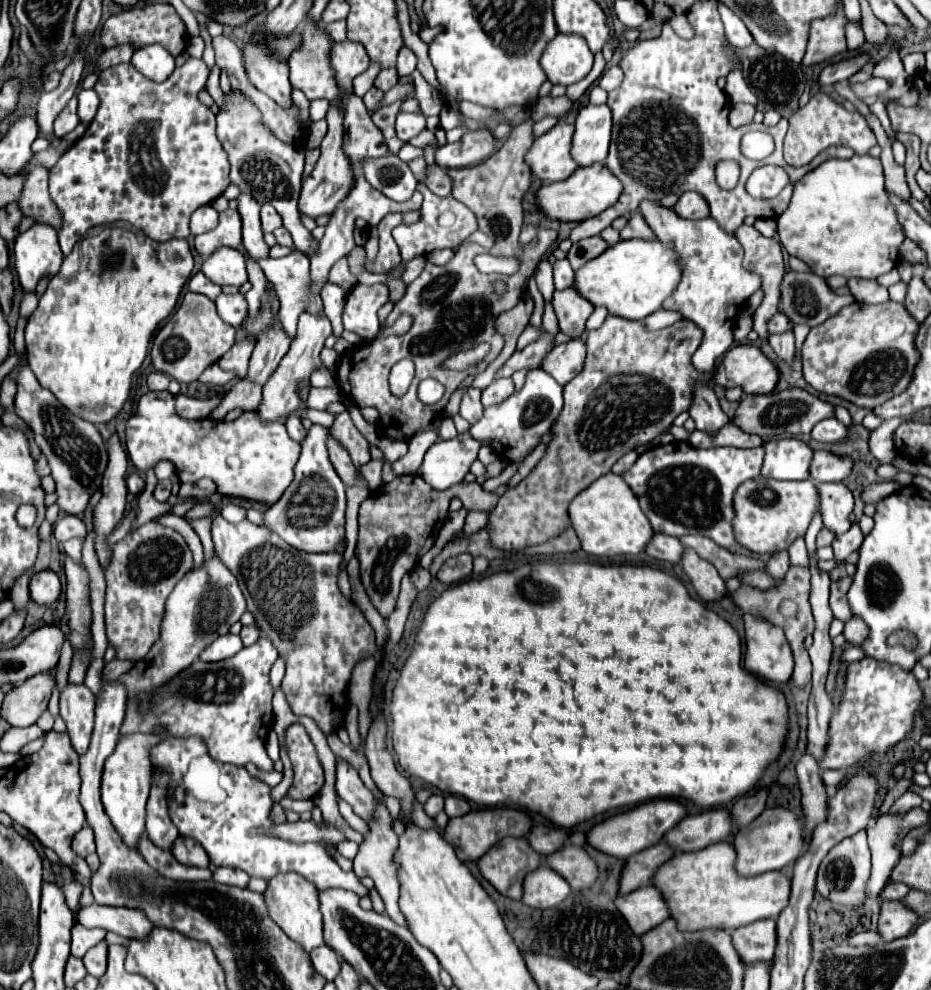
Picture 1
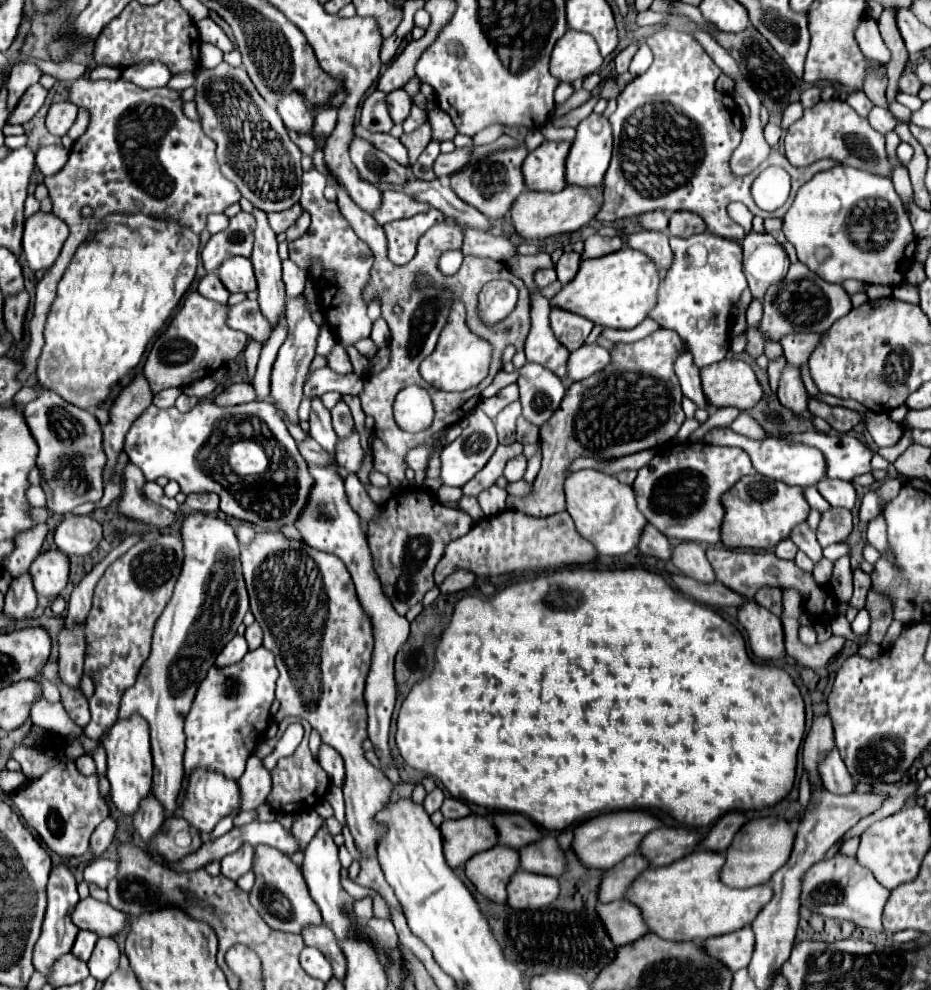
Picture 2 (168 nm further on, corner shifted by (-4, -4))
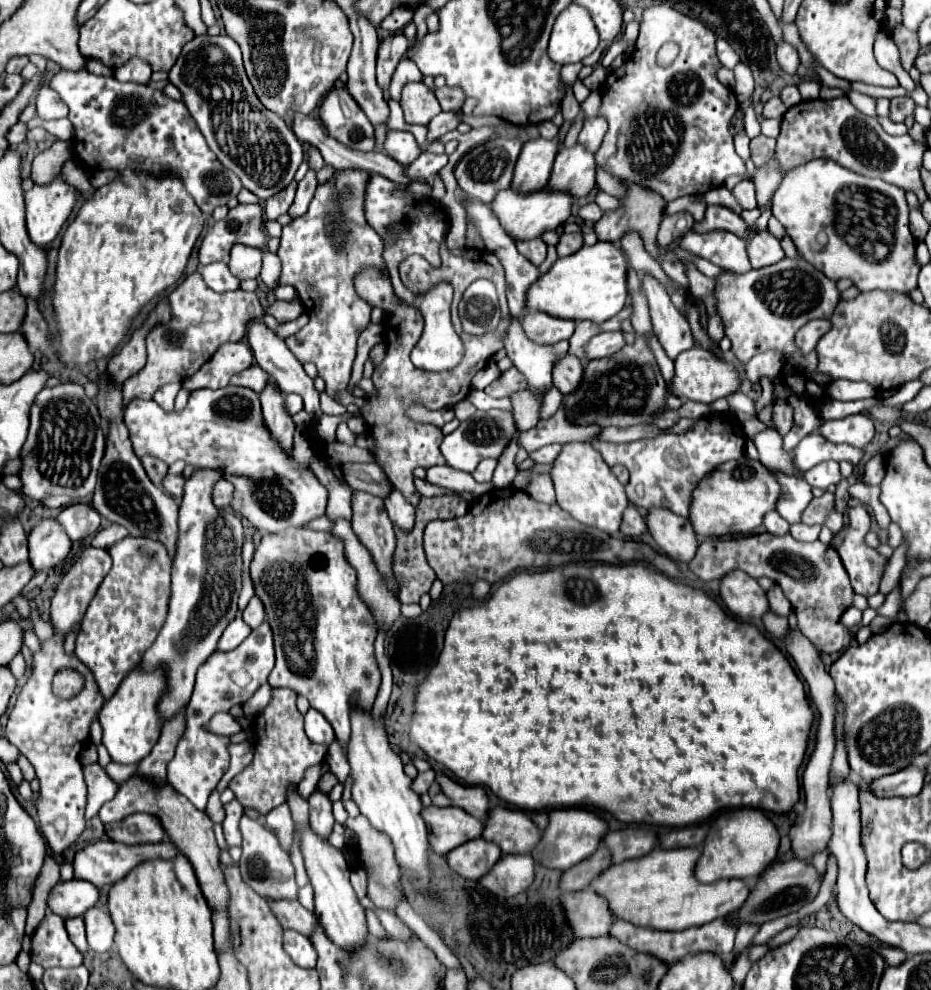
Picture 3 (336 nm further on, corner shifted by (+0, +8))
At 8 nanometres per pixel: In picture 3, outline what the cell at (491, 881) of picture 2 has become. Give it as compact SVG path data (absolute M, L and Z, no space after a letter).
M478 837L468 841L466 845L458 845L456 849L452 849L446 855L446 861L464 879L478 881L484 873L488 873L488 869L492 869L492 865L500 857L502 857L502 851L498 845L492 845L482 837Z

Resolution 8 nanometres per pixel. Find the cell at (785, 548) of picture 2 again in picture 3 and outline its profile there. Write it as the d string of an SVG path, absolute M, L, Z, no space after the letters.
M770 511L764 515L764 523L766 531L772 531L774 535L784 535L788 533L788 521L784 521L776 511Z

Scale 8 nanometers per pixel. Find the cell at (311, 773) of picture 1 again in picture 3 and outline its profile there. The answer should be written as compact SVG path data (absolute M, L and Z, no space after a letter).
M282 687L272 689L272 699L268 707L262 709L260 715L254 719L252 733L254 759L230 781L230 789L246 809L256 809L264 817L270 809L286 801L286 789L290 783L298 785L310 765L318 765L324 761L328 745L312 743L306 737L304 719L296 707L296 693Z

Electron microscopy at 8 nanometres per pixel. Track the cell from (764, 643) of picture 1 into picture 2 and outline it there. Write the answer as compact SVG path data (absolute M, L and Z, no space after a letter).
M750 601L750 605L744 605L738 611L738 621L748 633L752 653L760 661L776 661L786 657L782 621L774 613Z

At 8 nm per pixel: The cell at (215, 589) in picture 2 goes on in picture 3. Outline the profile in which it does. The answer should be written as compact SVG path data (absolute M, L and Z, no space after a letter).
M194 469L190 479L184 487L184 497L180 503L180 539L178 539L178 553L174 559L172 569L172 597L170 597L170 611L166 623L154 641L154 645L144 653L140 665L144 669L156 669L160 665L168 667L168 695L160 701L160 713L164 719L170 719L178 713L192 695L194 679L198 667L216 651L216 643L228 623L234 619L238 611L238 593L242 587L242 523L232 511L220 511L212 503L212 487L216 481L224 479L224 469Z

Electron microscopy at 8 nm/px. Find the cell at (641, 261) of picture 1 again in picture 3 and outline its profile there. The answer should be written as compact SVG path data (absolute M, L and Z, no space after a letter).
M616 243L584 245L580 251L568 257L560 257L548 273L540 275L534 285L528 287L526 309L550 313L558 319L572 321L594 321L602 323L622 311L628 291L626 291L626 269L628 259Z

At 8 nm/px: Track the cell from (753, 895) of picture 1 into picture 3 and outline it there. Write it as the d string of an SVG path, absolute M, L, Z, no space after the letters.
M654 849L640 859L610 865L610 869L600 873L590 887L608 901L616 919L624 919L632 925L672 931L704 925L736 911L742 901L746 901L748 885L742 879L720 879L710 885L700 883L694 877L698 857L698 849Z

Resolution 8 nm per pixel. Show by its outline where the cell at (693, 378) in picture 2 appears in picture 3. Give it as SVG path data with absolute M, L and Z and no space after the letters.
M642 275L642 289L648 297L650 317L654 325L654 333L660 339L670 359L676 359L682 351L694 347L694 337L686 317L676 309L670 301L670 295L660 285L660 281L652 275Z

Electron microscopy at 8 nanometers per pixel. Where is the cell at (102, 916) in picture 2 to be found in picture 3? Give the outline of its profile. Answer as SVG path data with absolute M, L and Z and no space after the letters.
M82 879L60 881L56 883L46 899L46 905L52 913L70 919L84 915L86 909L98 903L98 889Z

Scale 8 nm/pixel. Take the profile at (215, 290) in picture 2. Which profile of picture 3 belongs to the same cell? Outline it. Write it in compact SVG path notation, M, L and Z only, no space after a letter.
M224 261L212 263L212 265L204 265L198 271L204 277L206 285L210 289L214 289L216 293L224 293L224 291L230 291L230 289L238 289L240 287L240 279L236 279L230 273L230 269L228 269L228 265Z

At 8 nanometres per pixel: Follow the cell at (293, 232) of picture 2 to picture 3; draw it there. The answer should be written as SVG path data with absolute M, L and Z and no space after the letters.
M308 169L308 173L304 175L304 179L298 183L298 191L296 191L294 205L292 205L292 209L288 211L292 217L300 217L300 215L308 209L308 205L310 205L310 201L312 201L312 197L314 197L316 187L318 187L316 171L314 171L314 169Z

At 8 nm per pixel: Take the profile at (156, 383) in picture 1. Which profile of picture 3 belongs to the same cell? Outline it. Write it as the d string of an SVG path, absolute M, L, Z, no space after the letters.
M176 383L176 385L164 385L164 389L158 389L158 391L156 391L154 401L160 403L164 411L172 411L172 407L174 407L174 397L178 395L178 391L180 391L180 383Z

